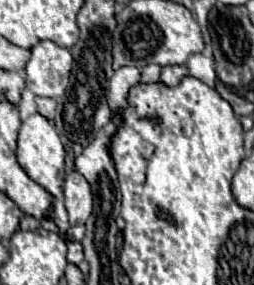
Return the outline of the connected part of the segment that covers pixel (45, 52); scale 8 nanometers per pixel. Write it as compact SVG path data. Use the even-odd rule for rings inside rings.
M41 40L35 48L31 48L29 68L25 68L29 74L27 88L37 96L63 96L69 84L71 64L73 58L67 48L61 48L51 40Z

